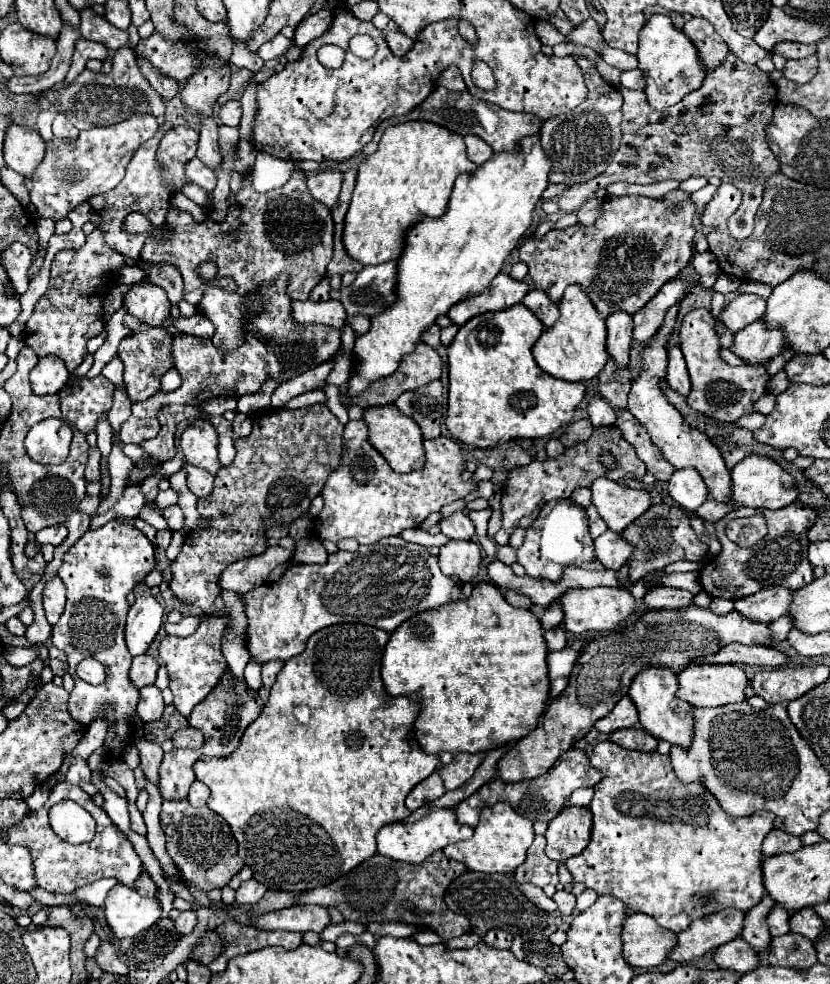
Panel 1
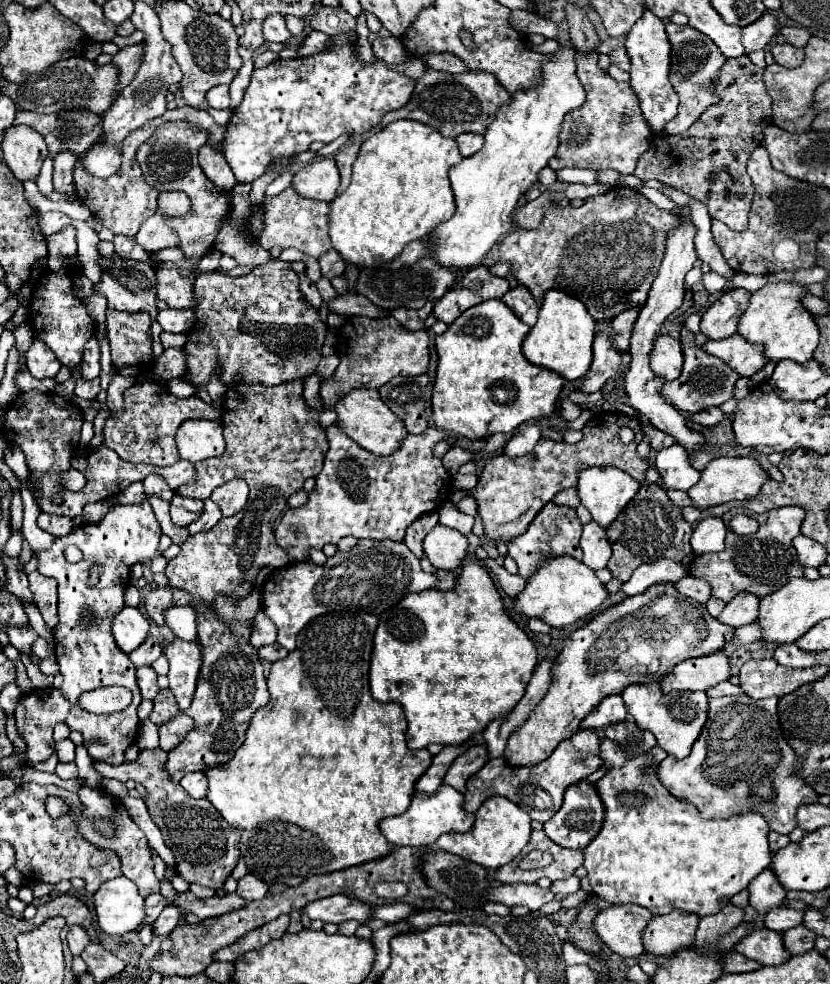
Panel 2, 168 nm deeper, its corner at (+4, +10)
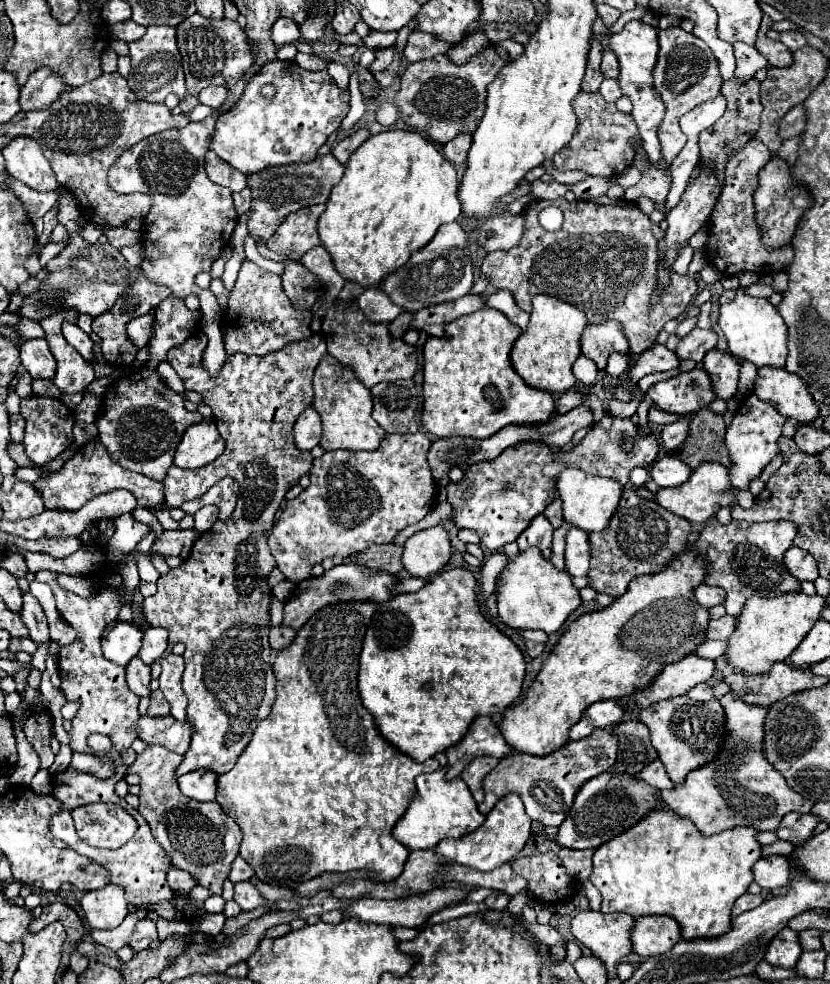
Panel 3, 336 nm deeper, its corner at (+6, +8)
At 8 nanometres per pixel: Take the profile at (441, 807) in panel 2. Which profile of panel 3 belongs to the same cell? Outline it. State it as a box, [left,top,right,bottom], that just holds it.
[393,768,485,850]

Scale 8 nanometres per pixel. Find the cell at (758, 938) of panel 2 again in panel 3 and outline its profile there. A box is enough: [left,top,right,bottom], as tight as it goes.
[765,928,803,968]

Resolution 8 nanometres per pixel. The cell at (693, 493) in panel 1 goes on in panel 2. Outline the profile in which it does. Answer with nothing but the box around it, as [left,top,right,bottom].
[655,444,699,490]

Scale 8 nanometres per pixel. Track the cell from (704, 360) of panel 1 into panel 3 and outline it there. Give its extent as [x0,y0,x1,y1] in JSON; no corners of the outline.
[647,368,715,416]

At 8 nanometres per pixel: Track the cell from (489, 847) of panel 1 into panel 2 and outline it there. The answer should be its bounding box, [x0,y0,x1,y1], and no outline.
[435,796,531,868]

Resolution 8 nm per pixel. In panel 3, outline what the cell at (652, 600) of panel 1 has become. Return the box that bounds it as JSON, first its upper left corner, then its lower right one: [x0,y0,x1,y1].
[695,584,725,608]

